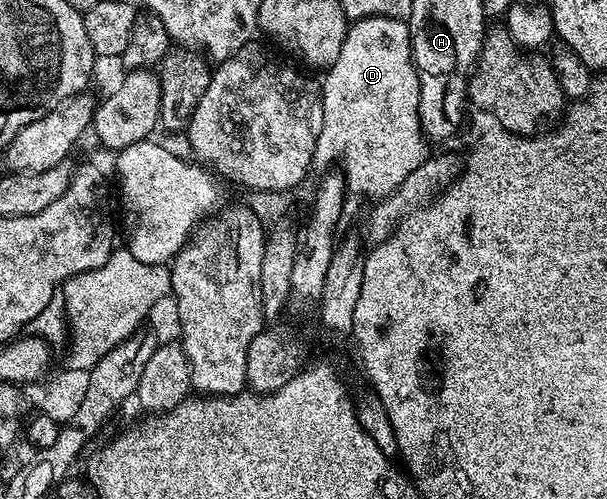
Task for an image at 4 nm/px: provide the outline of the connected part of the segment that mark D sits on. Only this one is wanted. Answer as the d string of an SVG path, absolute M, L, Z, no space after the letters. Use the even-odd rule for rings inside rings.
M382 16L355 19L342 40L338 60L325 74L320 92L322 132L318 132L312 165L324 172L337 158L349 195L385 198L430 157L429 143L420 129L420 81L412 63L407 21Z

